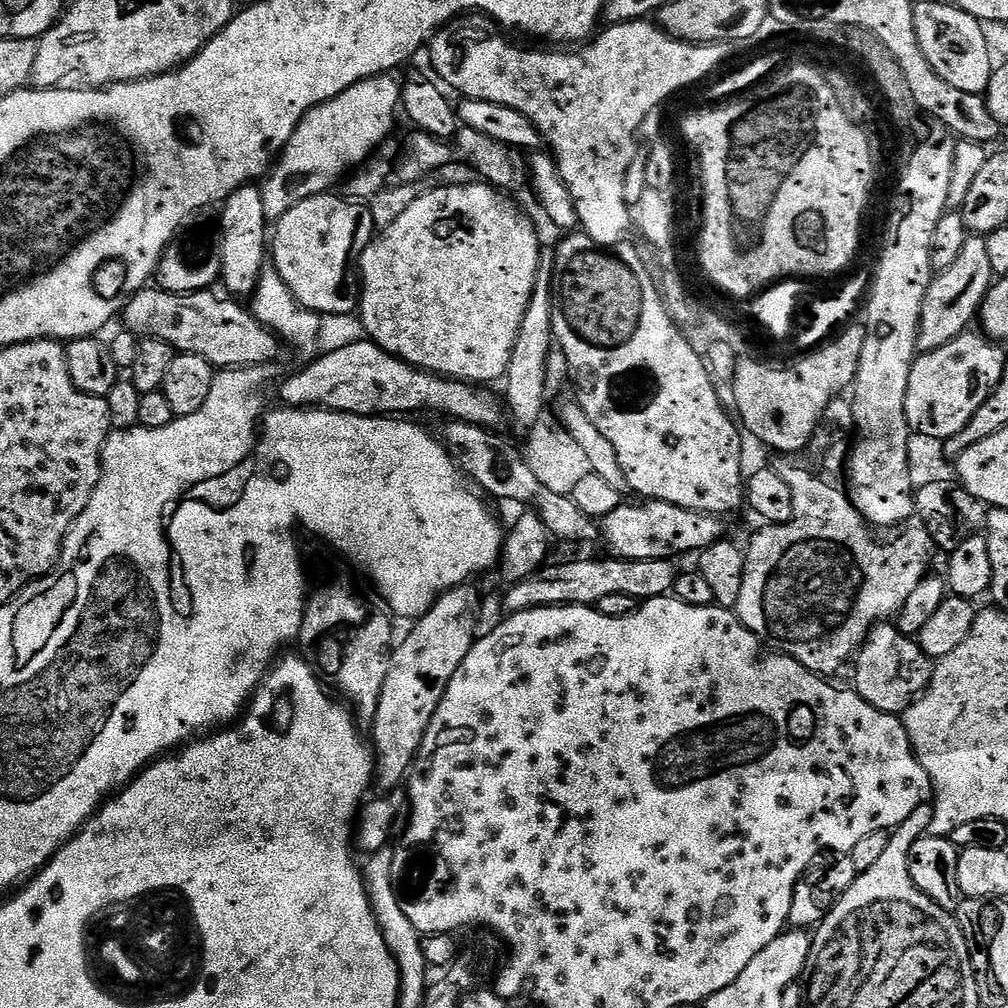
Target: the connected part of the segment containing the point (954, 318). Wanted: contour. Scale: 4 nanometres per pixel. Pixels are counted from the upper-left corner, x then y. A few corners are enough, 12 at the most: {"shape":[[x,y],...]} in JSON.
{"shape":[[984,237],[933,275],[920,315],[921,353],[973,327],[994,277]]}

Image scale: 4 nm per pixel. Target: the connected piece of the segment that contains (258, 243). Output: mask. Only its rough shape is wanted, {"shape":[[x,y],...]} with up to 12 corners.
{"shape":[[250,183],[224,201],[219,283],[248,298],[264,273],[270,221]]}

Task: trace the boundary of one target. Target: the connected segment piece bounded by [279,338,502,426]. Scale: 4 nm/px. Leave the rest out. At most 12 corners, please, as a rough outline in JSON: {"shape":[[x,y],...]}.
{"shape":[[367,338],[317,355],[281,405],[496,426],[484,386],[415,368]]}

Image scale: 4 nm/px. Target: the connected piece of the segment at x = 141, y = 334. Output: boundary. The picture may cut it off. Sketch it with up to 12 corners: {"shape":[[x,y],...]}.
{"shape":[[146,286],[123,331],[198,354],[217,370],[259,369],[282,341],[215,291]]}

